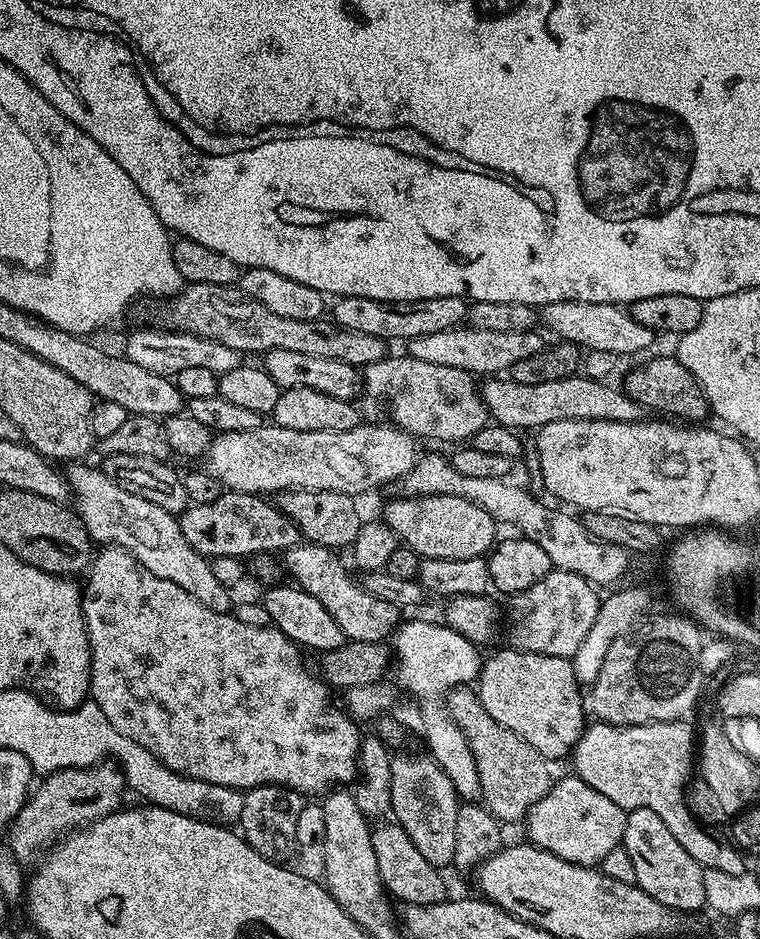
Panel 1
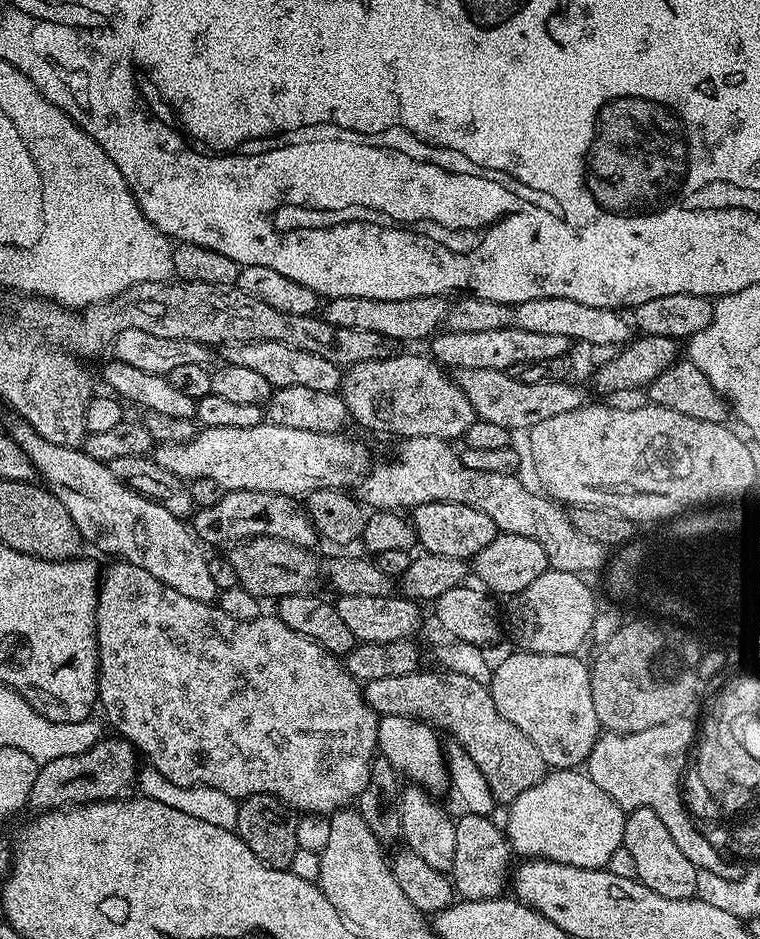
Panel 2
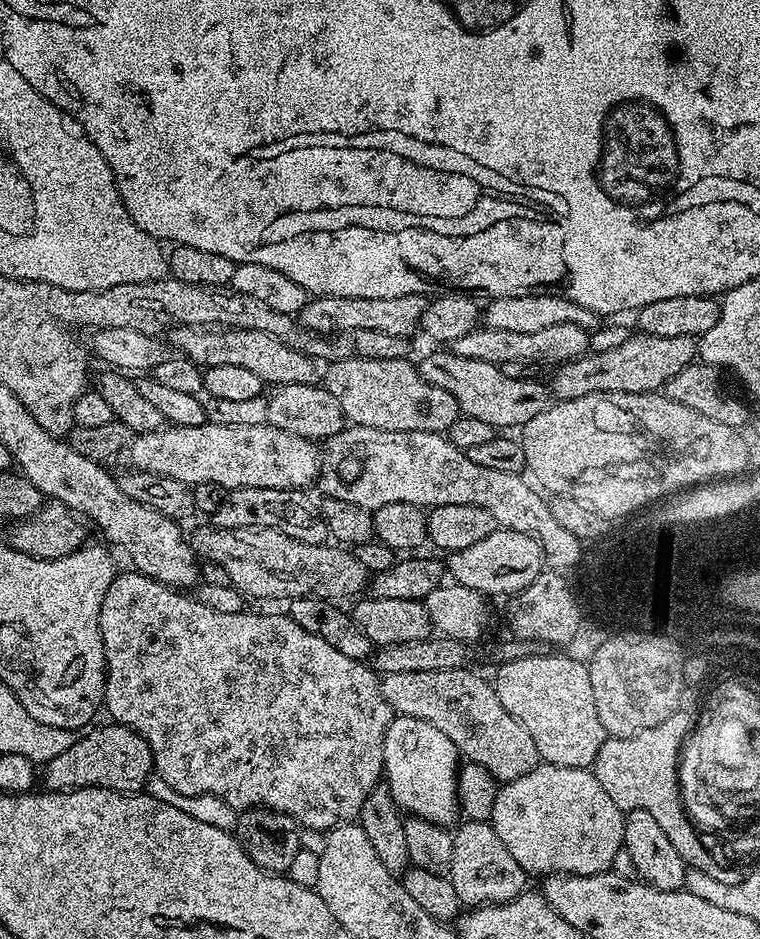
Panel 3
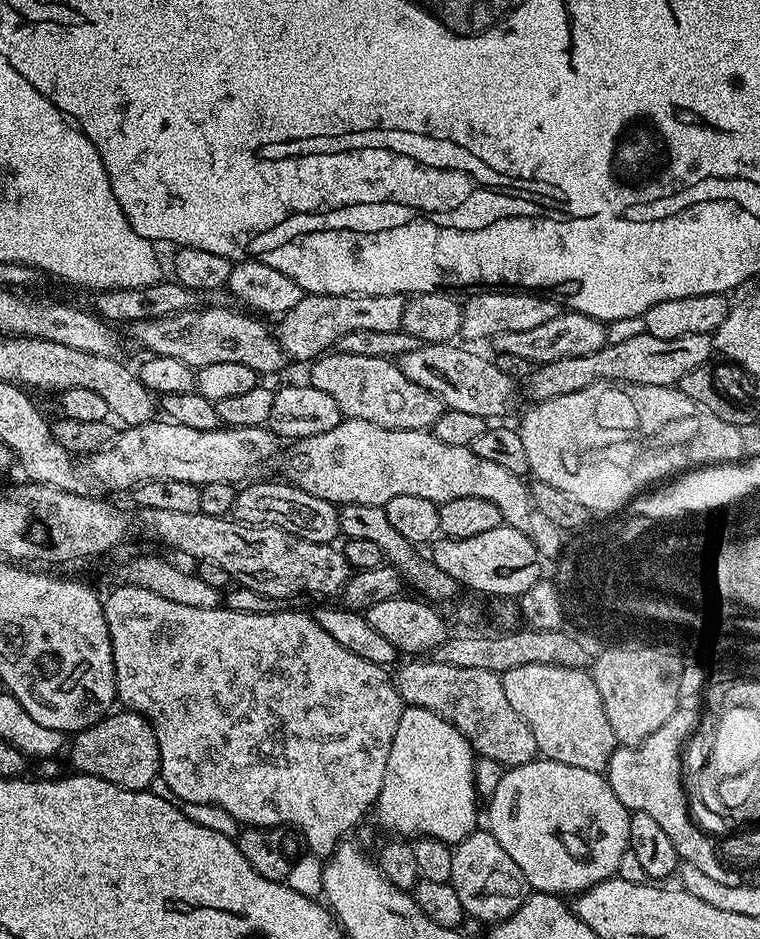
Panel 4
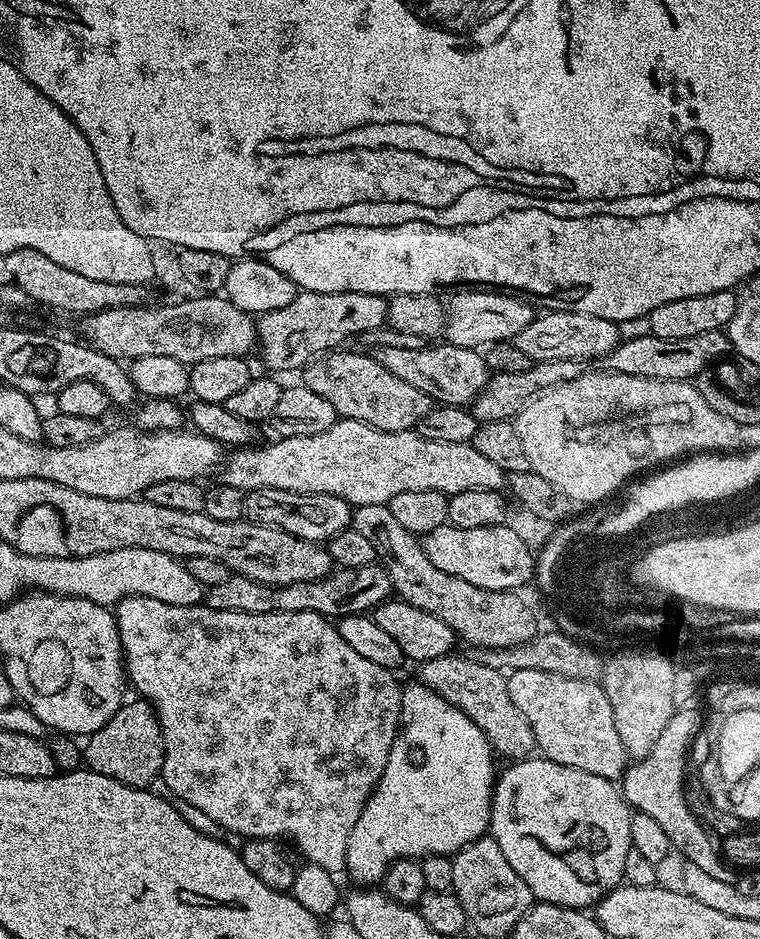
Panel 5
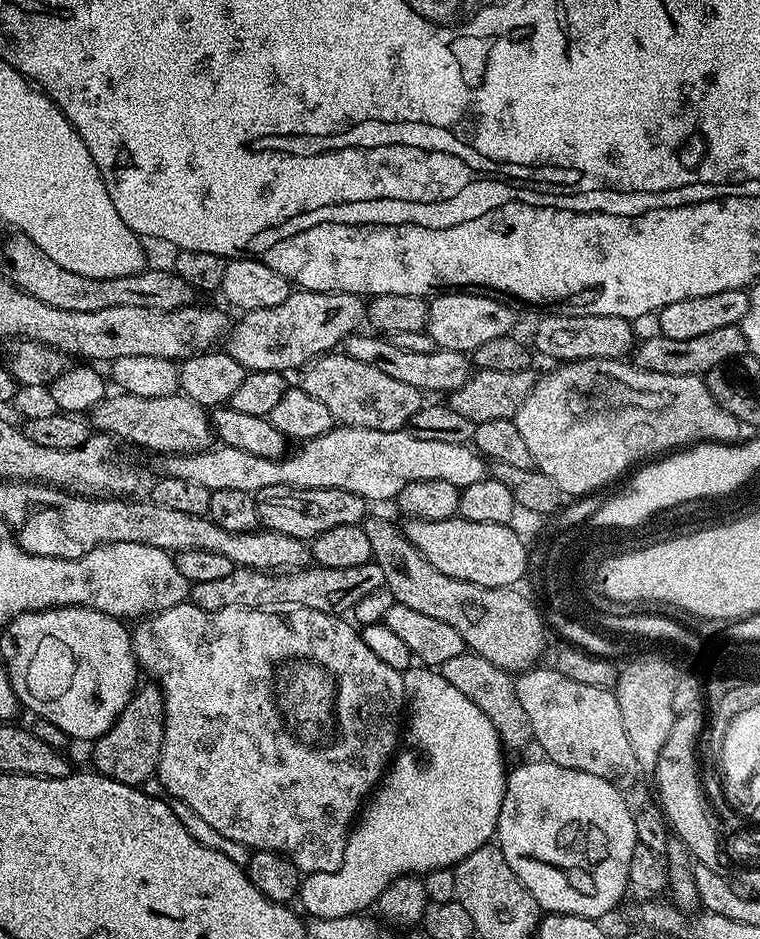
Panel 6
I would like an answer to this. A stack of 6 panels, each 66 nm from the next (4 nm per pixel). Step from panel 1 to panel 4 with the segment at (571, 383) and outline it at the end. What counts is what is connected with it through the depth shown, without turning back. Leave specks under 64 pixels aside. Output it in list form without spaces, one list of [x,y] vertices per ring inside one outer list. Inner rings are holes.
[[[449,342],[446,344],[425,344],[418,346],[418,350],[410,350],[410,354],[402,354],[398,358],[398,363],[402,374],[410,378],[410,382],[418,382],[418,386],[423,386],[425,390],[430,390],[438,394],[438,398],[443,401],[445,409],[453,408],[462,410],[465,414],[478,414],[485,418],[492,416],[504,416],[516,404],[516,384],[517,381],[511,376],[502,374],[498,370],[495,359],[487,360],[484,356],[479,356],[476,352],[471,352],[468,348],[459,348],[459,343]]]

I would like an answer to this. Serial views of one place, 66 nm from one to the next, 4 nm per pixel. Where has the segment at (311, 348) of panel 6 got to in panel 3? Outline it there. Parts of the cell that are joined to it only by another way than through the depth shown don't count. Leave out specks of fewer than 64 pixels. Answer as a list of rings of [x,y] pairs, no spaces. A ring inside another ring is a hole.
[[[406,294],[398,298],[346,298],[345,296],[317,296],[298,313],[298,319],[309,332],[318,336],[335,336],[346,330],[382,330],[409,338],[421,327],[428,300],[421,294]]]

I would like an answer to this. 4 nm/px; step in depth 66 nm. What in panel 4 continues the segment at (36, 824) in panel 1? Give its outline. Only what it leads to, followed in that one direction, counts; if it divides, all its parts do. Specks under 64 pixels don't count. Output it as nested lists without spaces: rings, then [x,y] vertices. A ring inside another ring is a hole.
[[[116,710],[111,714],[104,717],[103,720],[97,722],[97,724],[91,724],[88,728],[83,728],[81,732],[75,733],[70,740],[70,748],[72,744],[72,764],[77,773],[83,774],[85,776],[97,776],[102,778],[106,782],[114,782],[114,786],[122,786],[126,790],[131,792],[142,792],[151,789],[152,783],[157,780],[160,775],[160,743],[156,737],[156,732],[152,728],[152,723],[146,719],[145,716],[141,716],[139,712],[133,712],[131,710]]]

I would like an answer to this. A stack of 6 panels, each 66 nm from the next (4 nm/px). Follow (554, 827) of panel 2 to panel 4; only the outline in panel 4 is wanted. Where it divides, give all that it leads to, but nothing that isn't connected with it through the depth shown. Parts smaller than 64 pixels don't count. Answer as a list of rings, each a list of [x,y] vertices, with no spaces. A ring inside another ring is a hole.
[[[537,758],[517,768],[507,769],[487,804],[487,831],[498,838],[498,846],[502,846],[502,850],[514,858],[529,889],[537,892],[585,892],[587,888],[593,888],[604,880],[613,879],[618,870],[618,862],[622,862],[622,854],[629,851],[629,810],[622,806],[622,802],[618,802],[618,794],[614,794],[607,779],[598,772]]]

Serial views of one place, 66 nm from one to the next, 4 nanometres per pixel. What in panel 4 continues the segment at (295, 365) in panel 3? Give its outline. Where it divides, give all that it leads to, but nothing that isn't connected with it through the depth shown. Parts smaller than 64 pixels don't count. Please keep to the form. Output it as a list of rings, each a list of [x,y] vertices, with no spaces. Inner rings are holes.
[[[197,306],[162,318],[133,320],[130,328],[133,338],[145,348],[145,353],[162,358],[178,358],[178,362],[186,362],[186,366],[193,370],[218,362],[239,362],[242,366],[250,366],[250,370],[261,377],[282,371],[286,357],[273,329],[267,328],[263,319],[247,311],[239,311]]]

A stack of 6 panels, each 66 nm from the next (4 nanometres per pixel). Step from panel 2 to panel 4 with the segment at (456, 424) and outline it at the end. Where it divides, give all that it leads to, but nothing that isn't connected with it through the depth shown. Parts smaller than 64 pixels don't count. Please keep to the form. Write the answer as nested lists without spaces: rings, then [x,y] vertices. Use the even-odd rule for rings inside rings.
[[[332,350],[311,361],[310,368],[310,383],[330,394],[349,420],[365,420],[383,428],[428,430],[446,410],[438,394],[418,386],[418,382],[410,382],[395,359],[362,358]]]

